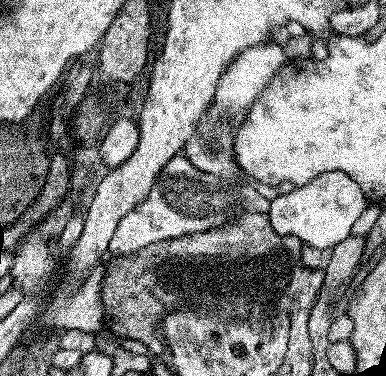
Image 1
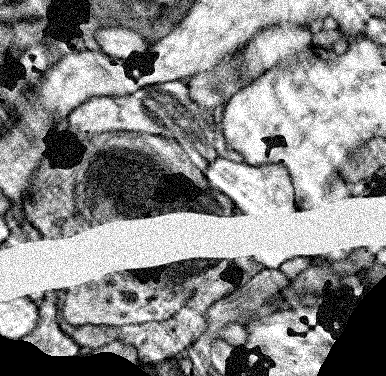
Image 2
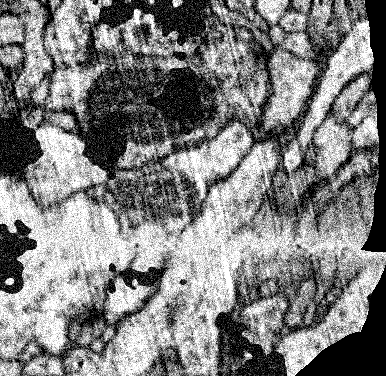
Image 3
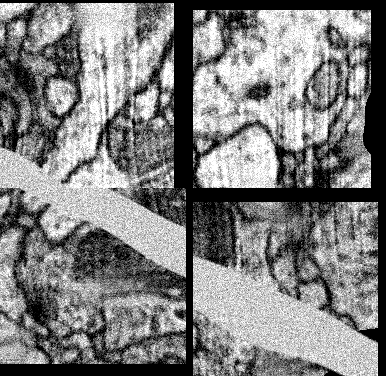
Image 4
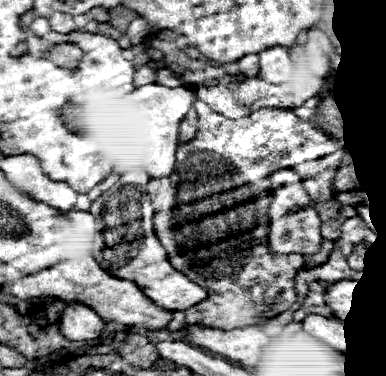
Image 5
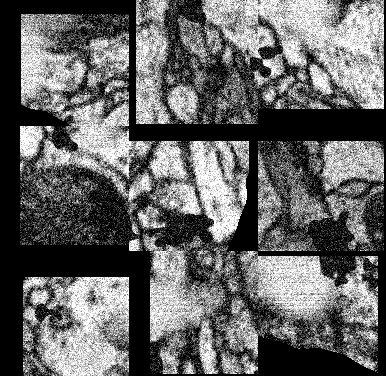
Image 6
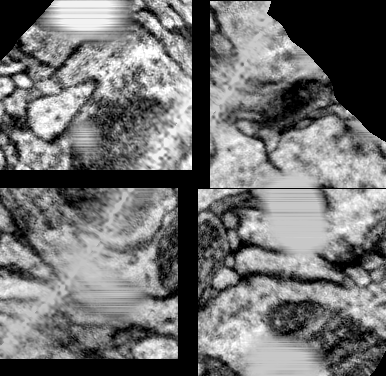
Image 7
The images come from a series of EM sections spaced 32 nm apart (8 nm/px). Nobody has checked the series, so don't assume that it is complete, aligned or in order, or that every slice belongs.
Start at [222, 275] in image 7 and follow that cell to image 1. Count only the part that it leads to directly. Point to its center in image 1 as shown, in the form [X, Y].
[212, 149]

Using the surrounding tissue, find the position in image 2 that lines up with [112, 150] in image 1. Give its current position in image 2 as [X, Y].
[112, 43]

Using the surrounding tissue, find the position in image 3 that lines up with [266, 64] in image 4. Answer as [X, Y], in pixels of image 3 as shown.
[58, 266]

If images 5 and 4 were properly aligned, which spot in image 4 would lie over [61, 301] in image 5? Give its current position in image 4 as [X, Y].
[76, 77]

